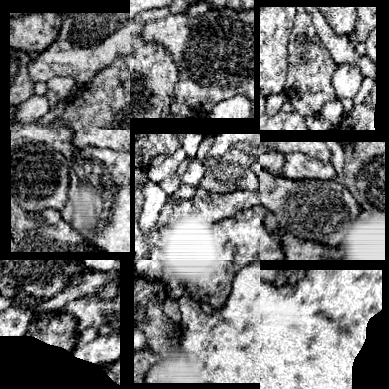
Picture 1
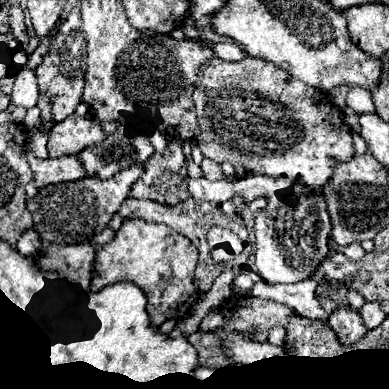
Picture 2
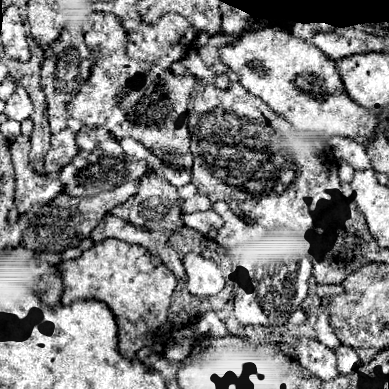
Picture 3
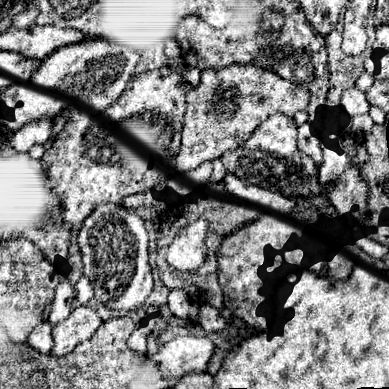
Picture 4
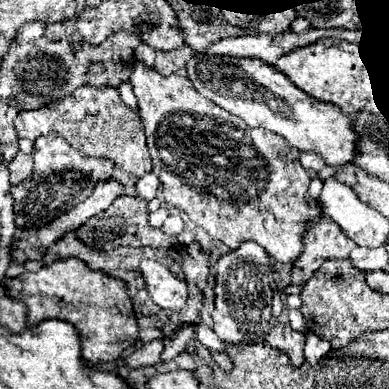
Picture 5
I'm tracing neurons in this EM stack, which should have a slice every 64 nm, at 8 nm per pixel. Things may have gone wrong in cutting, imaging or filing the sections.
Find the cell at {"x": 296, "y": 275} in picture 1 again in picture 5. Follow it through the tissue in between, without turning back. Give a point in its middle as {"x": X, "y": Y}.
{"x": 9, "y": 313}

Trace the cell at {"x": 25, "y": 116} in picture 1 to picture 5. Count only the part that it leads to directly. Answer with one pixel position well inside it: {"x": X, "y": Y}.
{"x": 369, "y": 230}

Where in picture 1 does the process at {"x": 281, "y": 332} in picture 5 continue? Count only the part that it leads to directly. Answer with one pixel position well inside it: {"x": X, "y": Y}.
{"x": 12, "y": 324}

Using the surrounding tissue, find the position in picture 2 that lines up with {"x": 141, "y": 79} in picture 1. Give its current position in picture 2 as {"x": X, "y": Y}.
{"x": 231, "y": 104}

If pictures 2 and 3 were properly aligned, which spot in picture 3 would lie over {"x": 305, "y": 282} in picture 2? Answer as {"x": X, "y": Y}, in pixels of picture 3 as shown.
{"x": 282, "y": 322}

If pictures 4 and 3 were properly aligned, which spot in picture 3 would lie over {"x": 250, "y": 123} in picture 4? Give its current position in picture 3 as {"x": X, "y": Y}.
{"x": 118, "y": 126}

